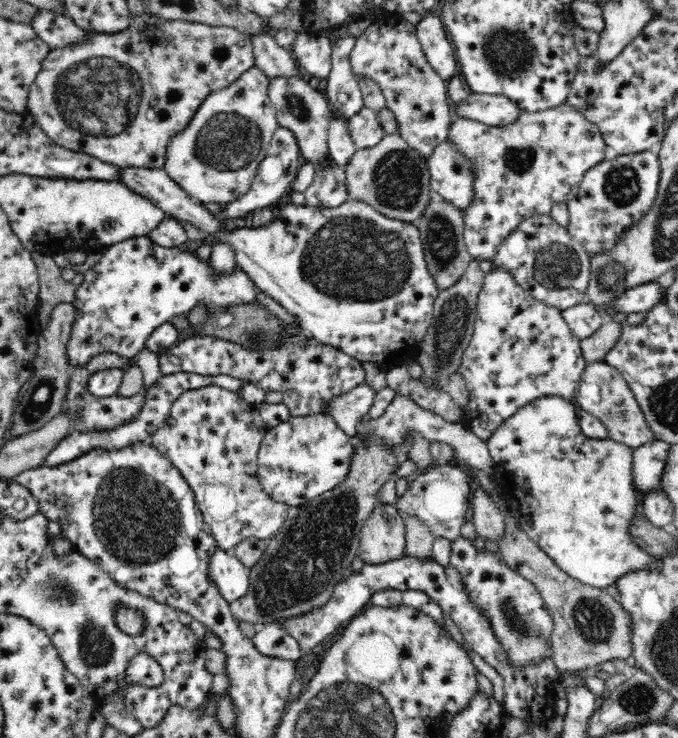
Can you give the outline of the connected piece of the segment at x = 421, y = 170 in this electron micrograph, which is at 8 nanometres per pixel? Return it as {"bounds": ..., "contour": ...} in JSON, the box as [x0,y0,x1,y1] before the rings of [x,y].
{"bounds":[344,135,432,222],"contour":[[[384,135],[372,148],[357,149],[344,167],[348,201],[362,201],[384,216],[413,222],[424,212],[432,193],[426,161],[404,138]]]}

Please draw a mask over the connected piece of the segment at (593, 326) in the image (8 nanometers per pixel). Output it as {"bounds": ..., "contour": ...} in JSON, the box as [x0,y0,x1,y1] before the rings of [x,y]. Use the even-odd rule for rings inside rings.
{"bounds":[561,303,606,339],"contour":[[[591,303],[577,304],[561,313],[573,334],[581,339],[592,336],[606,321],[604,314]]]}

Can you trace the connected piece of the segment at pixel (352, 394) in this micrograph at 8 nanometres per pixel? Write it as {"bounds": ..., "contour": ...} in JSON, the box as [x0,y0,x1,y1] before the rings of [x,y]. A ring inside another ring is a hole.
{"bounds":[327,385,378,436],"contour":[[[370,385],[356,386],[349,393],[334,397],[327,408],[337,425],[349,436],[356,433],[356,422],[365,417],[378,394]]]}

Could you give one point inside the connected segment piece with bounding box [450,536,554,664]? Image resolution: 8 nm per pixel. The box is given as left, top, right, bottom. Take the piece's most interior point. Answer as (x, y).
(516, 611)

